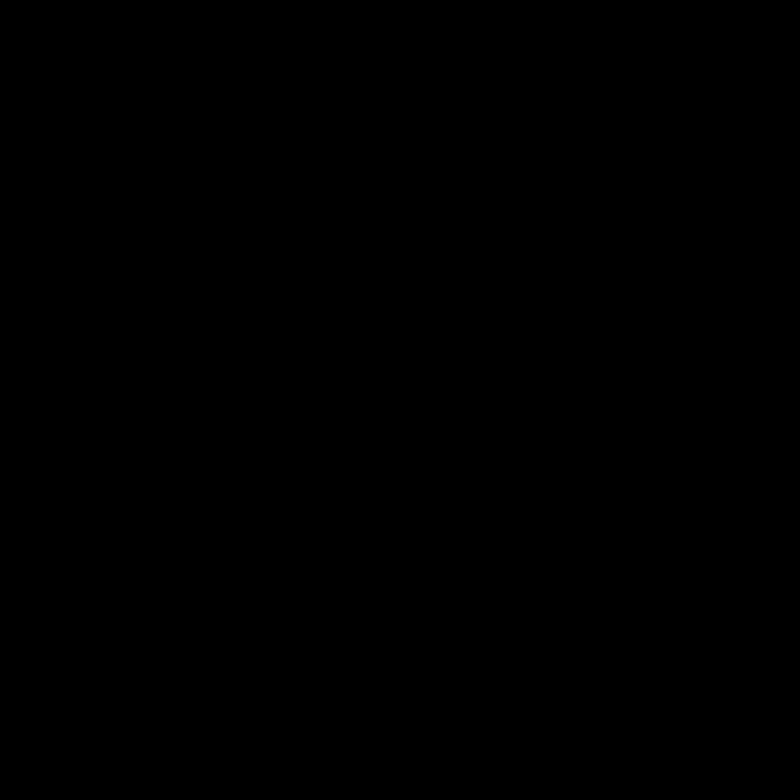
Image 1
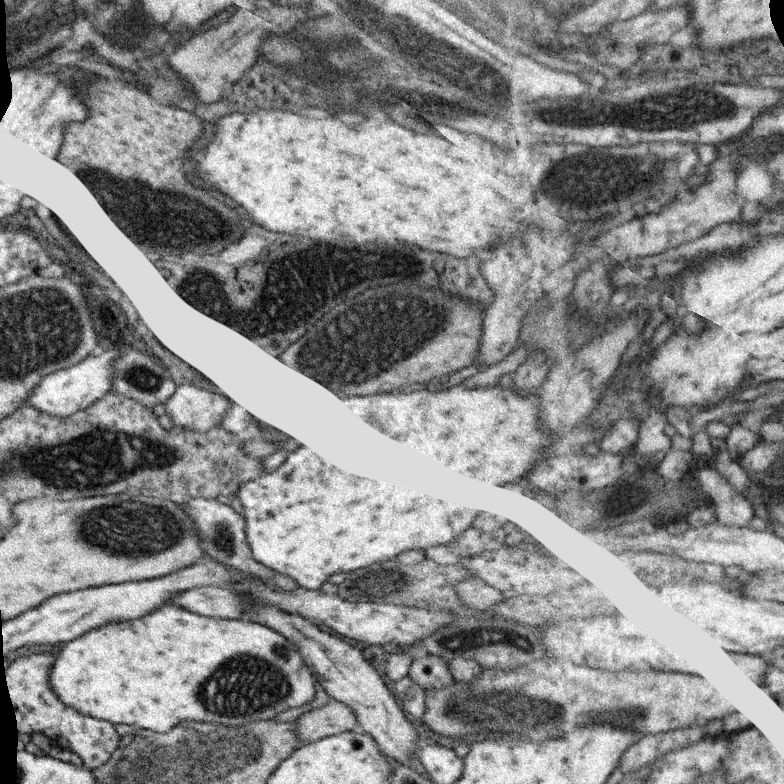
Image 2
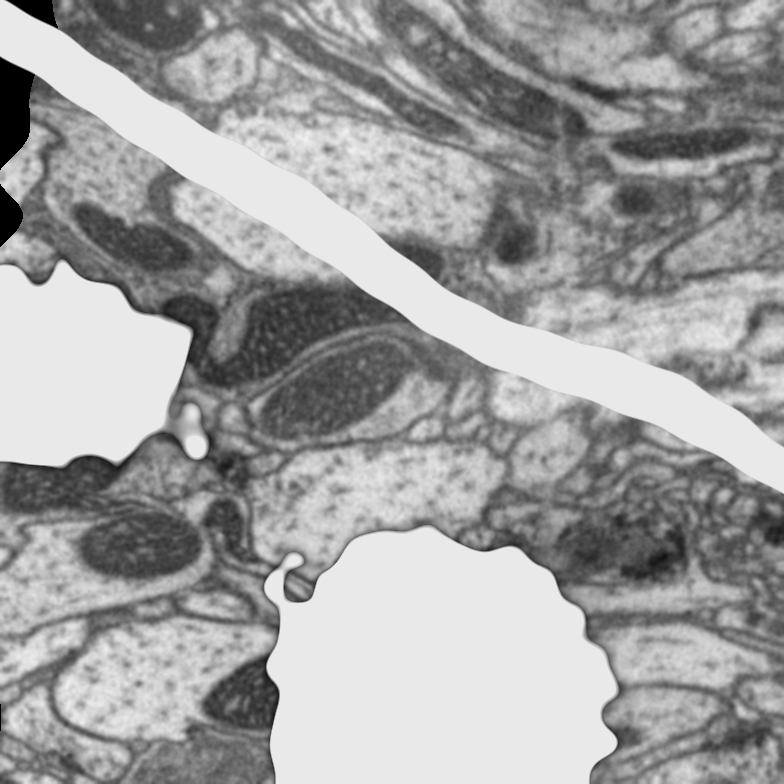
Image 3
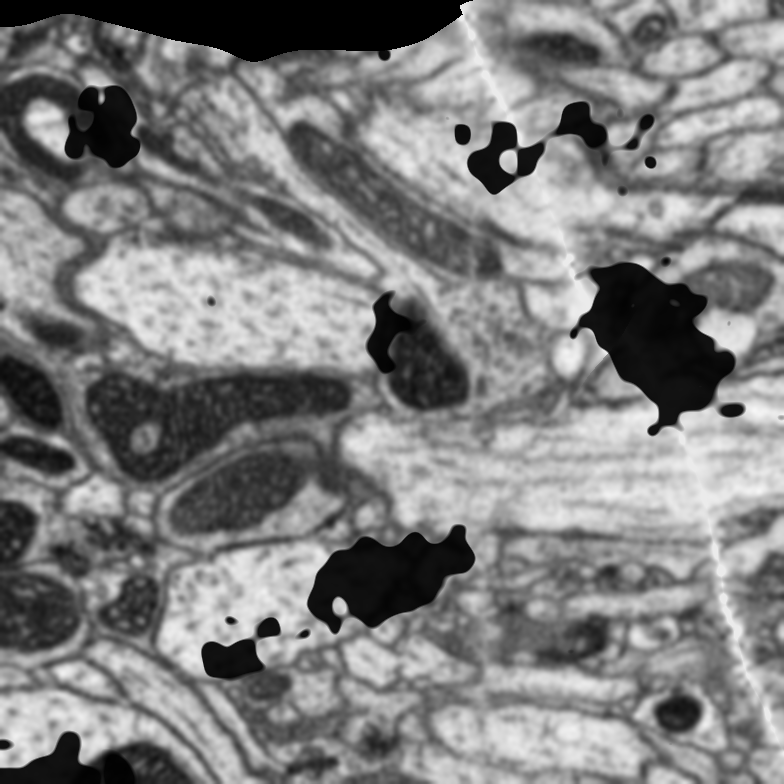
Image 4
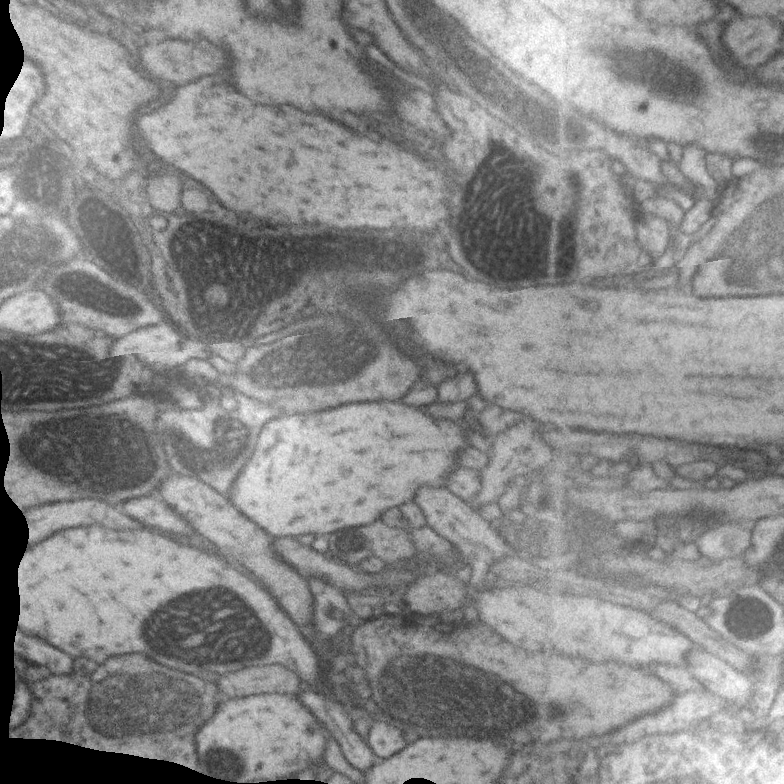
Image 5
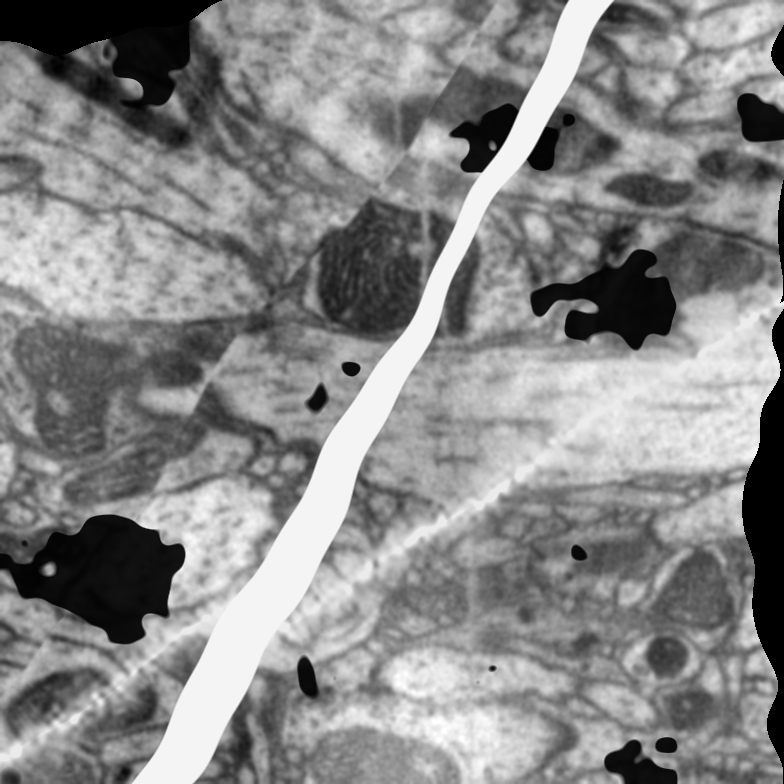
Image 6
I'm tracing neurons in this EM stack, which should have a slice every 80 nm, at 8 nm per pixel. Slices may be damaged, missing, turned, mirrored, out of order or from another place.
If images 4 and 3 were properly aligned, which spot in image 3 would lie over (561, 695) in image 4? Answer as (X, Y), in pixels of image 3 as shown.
(634, 612)

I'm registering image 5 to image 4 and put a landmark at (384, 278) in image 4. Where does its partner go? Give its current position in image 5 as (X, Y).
(472, 145)

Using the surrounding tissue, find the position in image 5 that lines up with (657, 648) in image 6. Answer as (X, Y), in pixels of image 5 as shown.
(742, 611)

